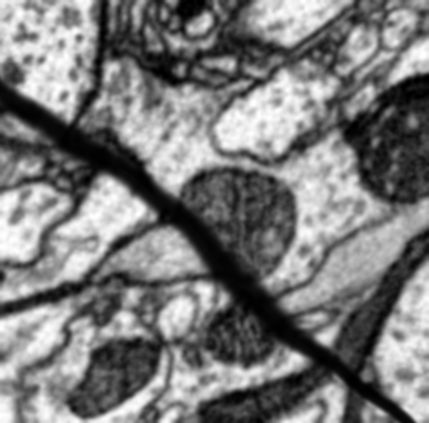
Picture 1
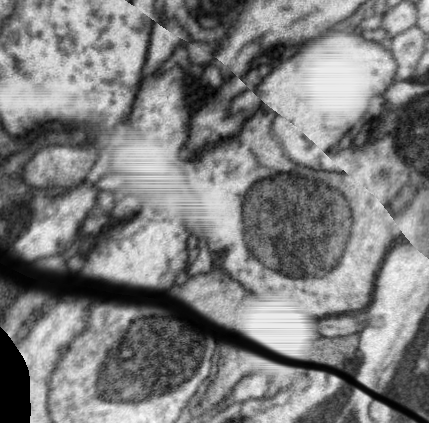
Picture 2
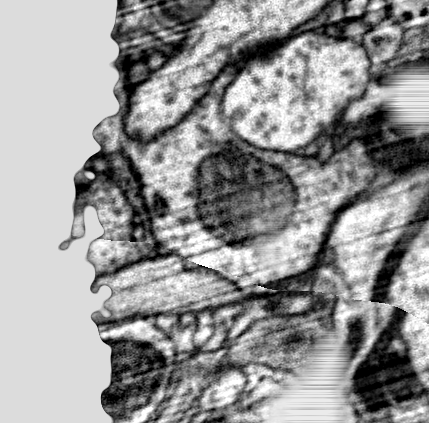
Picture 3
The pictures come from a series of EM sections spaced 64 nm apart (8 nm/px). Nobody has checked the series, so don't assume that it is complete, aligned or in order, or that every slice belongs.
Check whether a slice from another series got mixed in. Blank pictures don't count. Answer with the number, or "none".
none

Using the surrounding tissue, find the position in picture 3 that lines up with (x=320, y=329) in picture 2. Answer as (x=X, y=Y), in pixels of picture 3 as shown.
(x=293, y=307)

